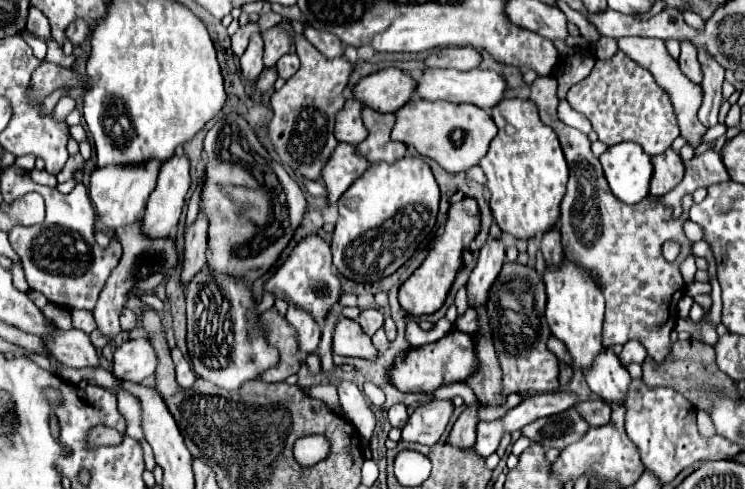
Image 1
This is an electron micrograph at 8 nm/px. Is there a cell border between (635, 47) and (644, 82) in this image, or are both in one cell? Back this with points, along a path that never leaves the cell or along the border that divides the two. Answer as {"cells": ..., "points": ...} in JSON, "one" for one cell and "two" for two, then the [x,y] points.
{"cells":"two","points":[[618,49],[628,54],[637,64],[647,68],[655,77],[657,84],[669,95],[675,116],[677,117],[680,135]]}

